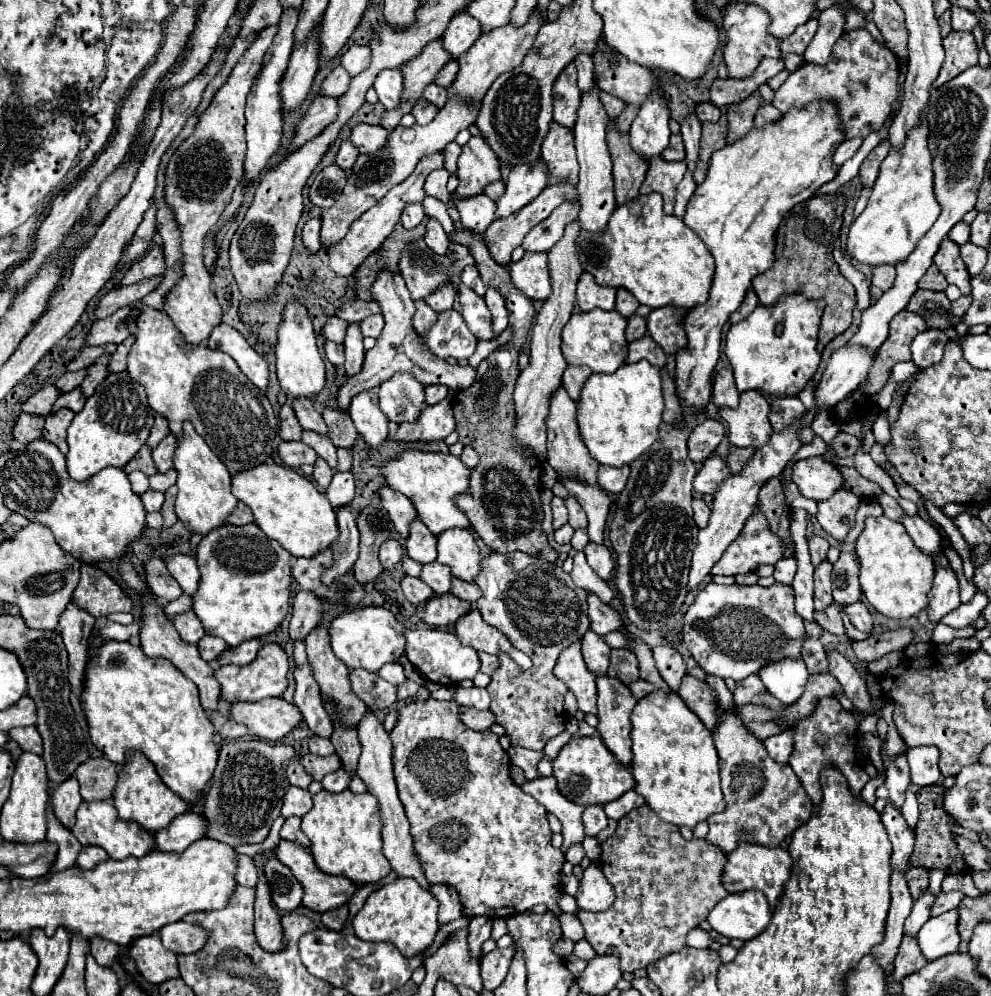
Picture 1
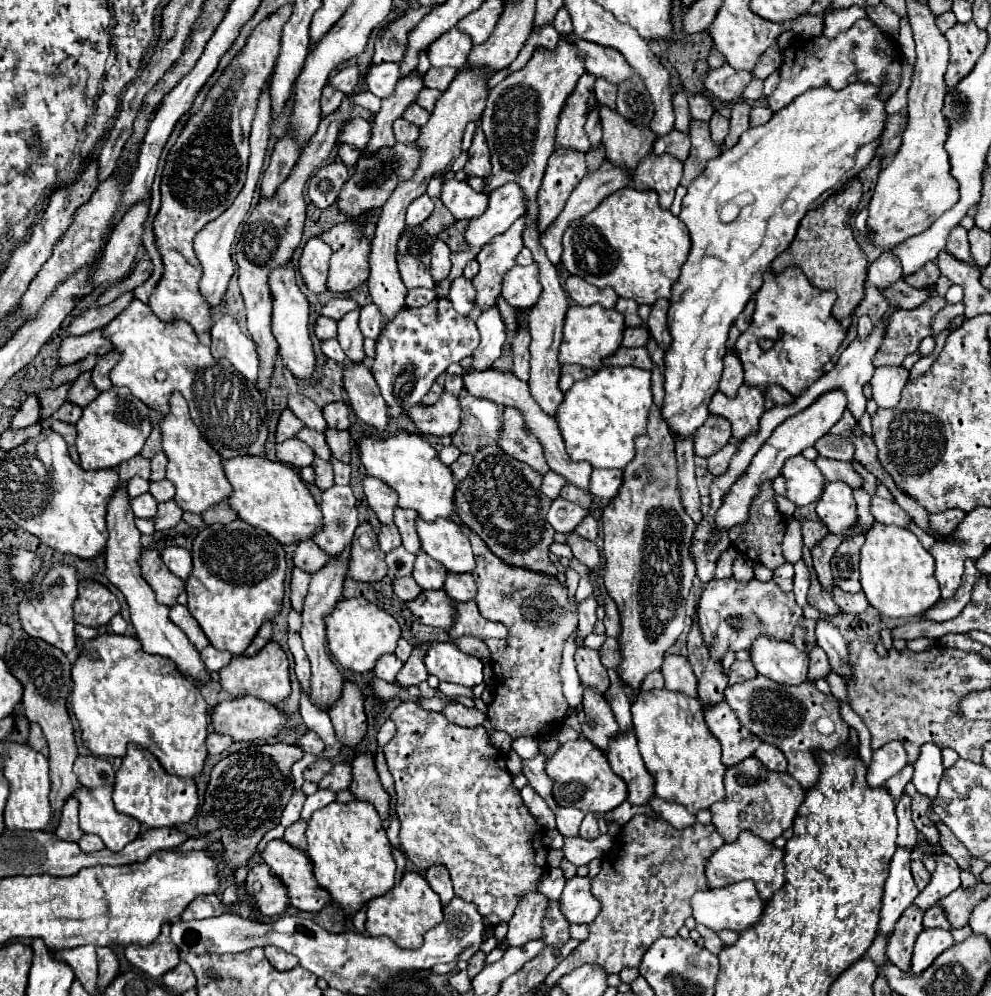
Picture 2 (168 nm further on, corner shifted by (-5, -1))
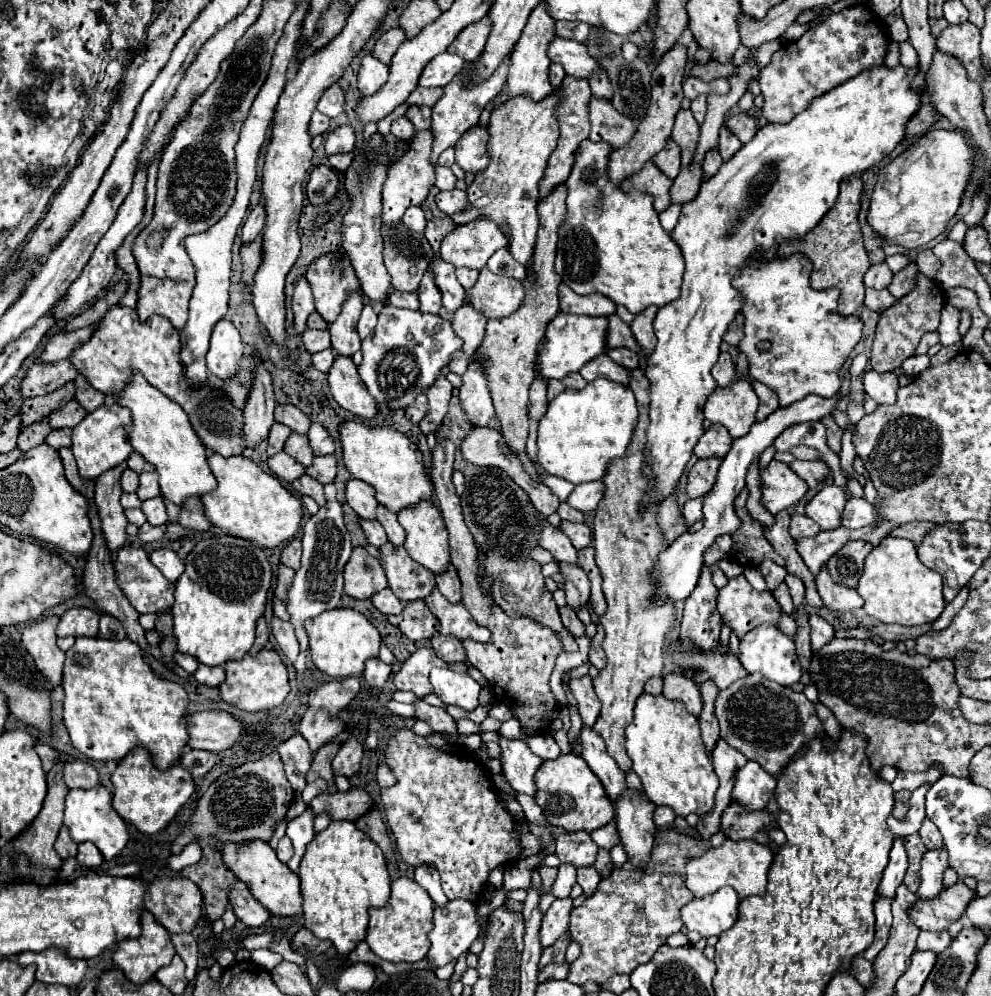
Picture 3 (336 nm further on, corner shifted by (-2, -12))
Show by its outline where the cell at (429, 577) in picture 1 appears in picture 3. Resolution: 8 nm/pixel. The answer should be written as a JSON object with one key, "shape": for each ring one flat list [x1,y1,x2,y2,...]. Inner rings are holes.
{"shape":[[391,542,381,548,381,566,385,568,387,580,395,596,403,602,425,600,435,588,435,574,421,564,415,564,405,548,393,546]]}

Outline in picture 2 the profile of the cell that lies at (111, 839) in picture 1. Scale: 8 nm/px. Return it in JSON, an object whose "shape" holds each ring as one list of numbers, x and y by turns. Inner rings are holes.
{"shape":[[102,785,98,789,86,789,80,787,74,791,74,799,78,799,80,803,80,829,84,833,94,833,94,835,84,835,78,845,82,851,86,853,94,853,104,849,104,845,112,851,122,851,124,845,128,845,130,841,134,841,140,833,140,823,124,813,118,813,112,805,112,787,110,785],[104,841,104,843,102,843]]}

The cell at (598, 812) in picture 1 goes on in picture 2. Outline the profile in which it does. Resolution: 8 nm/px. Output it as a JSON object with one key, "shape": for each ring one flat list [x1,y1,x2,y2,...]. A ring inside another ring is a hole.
{"shape":[[588,813,584,817,580,829,578,829,578,837,582,837,582,839,596,839,598,835,600,835,600,831,598,831,598,819,596,819,594,813]]}

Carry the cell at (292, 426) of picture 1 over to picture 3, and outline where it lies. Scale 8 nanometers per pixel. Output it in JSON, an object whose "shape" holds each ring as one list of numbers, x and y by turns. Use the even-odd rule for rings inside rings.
{"shape":[[275,422,275,424,271,426,269,438,267,438,267,442,269,442,269,444,267,444,267,454,269,454,269,456,275,456,279,450,283,450,289,434,291,434,291,430,289,430,287,426]]}

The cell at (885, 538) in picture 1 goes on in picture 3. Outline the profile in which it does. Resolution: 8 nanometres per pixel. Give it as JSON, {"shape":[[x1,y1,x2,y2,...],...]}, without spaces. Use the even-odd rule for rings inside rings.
{"shape":[[887,536,865,558,865,568,859,578,857,592,865,600,863,610,879,622,919,626,925,622,935,622,941,616,945,608,941,588,943,578,921,564,915,546,909,540]]}

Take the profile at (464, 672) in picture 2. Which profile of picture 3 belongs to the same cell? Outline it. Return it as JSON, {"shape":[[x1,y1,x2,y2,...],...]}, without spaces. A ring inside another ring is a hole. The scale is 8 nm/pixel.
{"shape":[[433,668,429,678,433,684,433,692,439,696,441,702,457,704,465,710,473,710,477,706,481,686,467,672,455,672,451,668]]}

